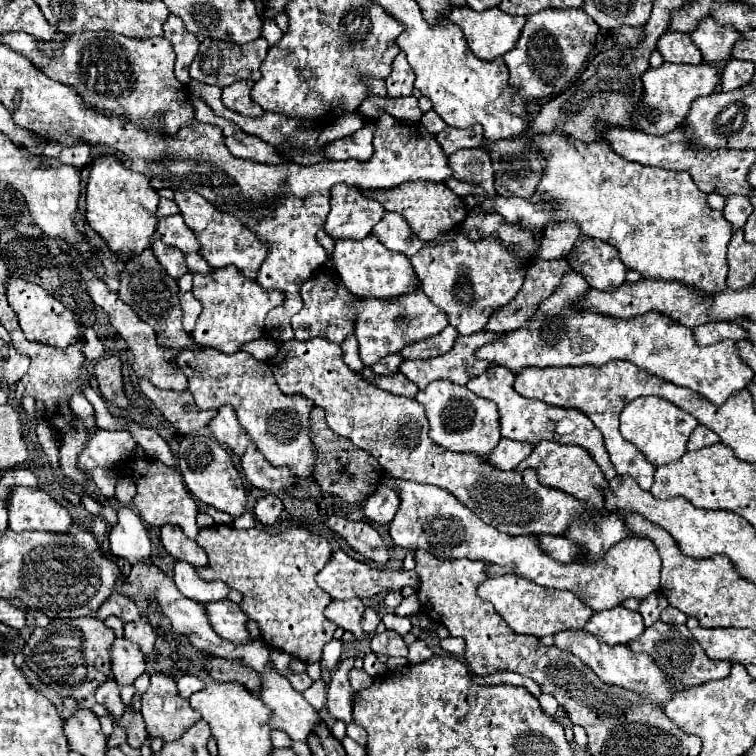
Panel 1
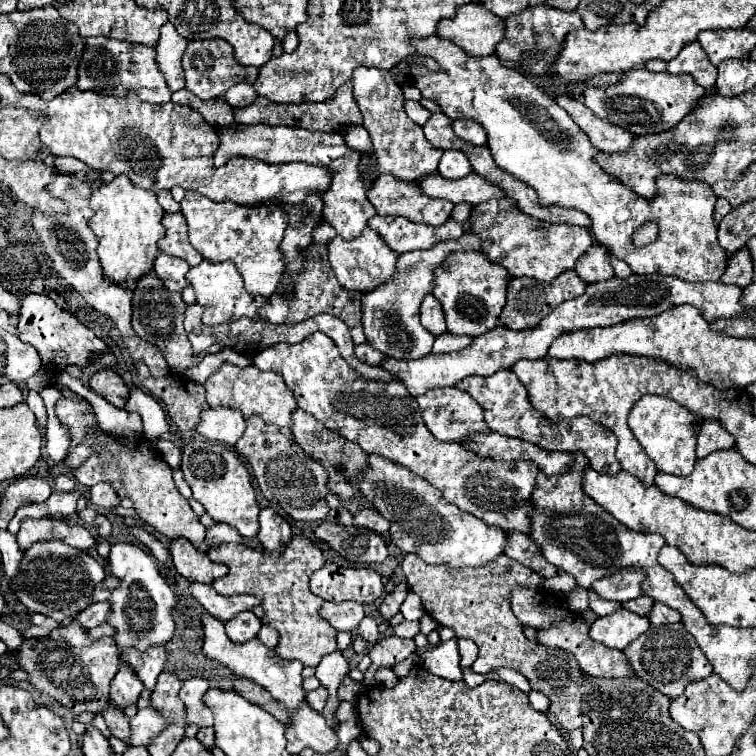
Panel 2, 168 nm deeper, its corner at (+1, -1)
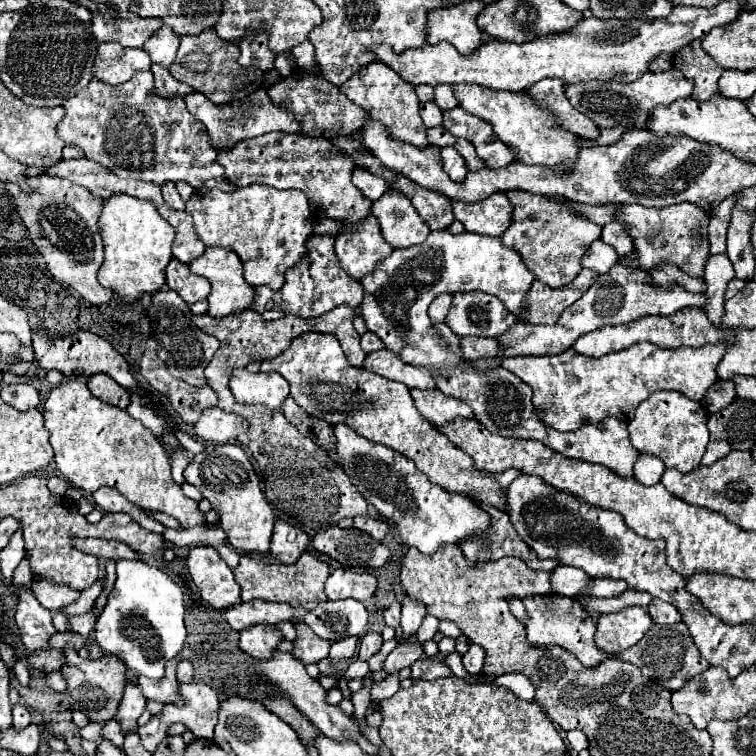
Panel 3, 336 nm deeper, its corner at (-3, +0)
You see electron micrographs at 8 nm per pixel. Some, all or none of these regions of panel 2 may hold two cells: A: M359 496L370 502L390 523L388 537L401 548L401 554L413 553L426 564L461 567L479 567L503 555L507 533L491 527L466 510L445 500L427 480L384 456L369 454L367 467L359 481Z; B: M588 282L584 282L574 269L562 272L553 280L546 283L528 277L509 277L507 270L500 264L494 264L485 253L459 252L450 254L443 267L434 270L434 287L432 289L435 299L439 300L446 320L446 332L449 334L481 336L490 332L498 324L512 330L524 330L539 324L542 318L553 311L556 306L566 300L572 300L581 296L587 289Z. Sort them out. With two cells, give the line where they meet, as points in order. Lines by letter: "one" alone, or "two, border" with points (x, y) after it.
A: one
B: two, border (511, 278), (506, 287), (503, 309), (498, 315), (497, 321), (499, 323)

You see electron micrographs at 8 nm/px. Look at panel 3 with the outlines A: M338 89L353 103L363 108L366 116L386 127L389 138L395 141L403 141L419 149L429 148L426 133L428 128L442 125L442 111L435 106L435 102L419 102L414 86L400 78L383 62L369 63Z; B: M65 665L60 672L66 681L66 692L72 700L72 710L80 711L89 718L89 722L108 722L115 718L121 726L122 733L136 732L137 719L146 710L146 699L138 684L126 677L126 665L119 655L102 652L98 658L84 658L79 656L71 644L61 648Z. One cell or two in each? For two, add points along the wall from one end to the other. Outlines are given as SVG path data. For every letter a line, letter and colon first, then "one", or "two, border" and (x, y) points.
A: two, border (419, 102), (417, 108), (418, 115), (427, 128)
B: two, border (128, 678), (123, 684), (122, 697), (116, 708), (115, 717)

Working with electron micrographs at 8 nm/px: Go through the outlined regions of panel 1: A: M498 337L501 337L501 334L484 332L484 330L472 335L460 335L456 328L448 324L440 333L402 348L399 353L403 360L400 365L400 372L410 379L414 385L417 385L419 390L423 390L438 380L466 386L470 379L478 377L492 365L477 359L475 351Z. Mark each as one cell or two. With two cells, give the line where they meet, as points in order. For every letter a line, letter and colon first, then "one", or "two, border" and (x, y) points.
A: two, border (458, 333), (451, 348), (446, 352), (430, 358), (403, 360)

